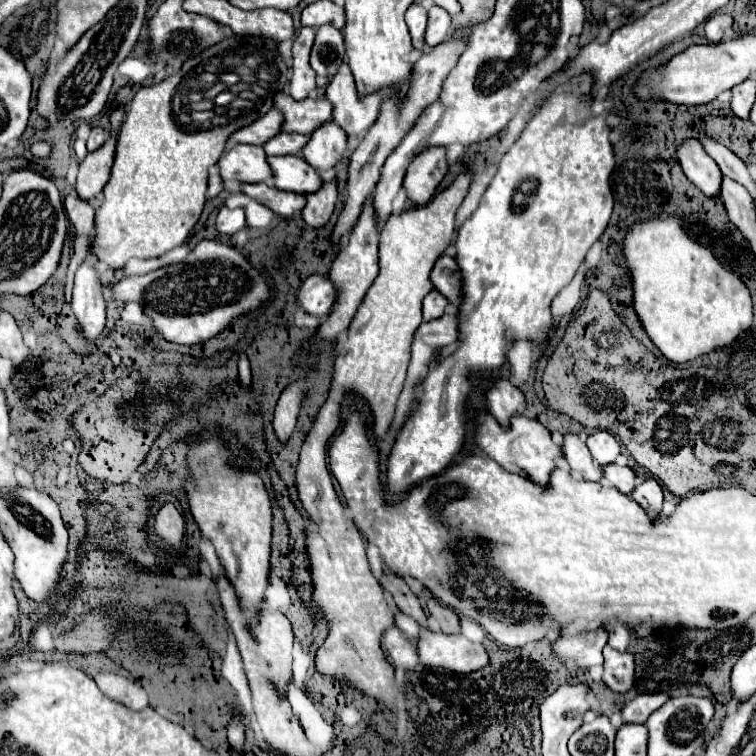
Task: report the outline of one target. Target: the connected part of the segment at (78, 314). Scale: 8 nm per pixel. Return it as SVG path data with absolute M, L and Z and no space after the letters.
M87 257L87 261L83 261L75 273L71 309L83 329L85 341L95 343L95 339L105 329L105 323L107 323L105 309L107 307L105 307L105 301L101 295L101 281L97 275L93 257Z

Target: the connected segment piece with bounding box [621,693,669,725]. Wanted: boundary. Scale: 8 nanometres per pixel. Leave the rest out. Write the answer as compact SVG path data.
M653 693L653 695L637 695L629 703L623 705L621 709L621 719L623 723L645 723L647 717L659 709L669 697L665 693Z

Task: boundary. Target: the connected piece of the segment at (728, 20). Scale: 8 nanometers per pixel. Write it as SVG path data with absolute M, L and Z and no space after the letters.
M715 13L711 19L705 23L705 37L711 43L719 43L725 37L725 31L733 27L733 17L727 13Z

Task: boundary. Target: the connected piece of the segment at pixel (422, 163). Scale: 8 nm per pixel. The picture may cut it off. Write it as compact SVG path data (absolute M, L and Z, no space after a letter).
M429 147L423 153L419 153L407 167L403 179L403 189L411 205L415 207L425 205L433 197L445 173L447 173L445 147Z

